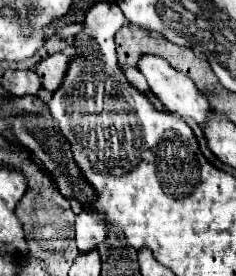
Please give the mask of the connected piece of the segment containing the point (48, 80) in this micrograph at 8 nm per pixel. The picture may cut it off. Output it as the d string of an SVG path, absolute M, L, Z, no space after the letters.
M59 52L59 54L47 56L45 60L41 60L41 62L37 64L35 72L41 76L45 90L55 92L55 90L61 86L63 78L65 78L65 74L67 74L69 62L71 62L71 56L65 56L65 54Z

